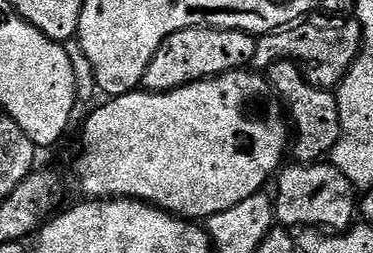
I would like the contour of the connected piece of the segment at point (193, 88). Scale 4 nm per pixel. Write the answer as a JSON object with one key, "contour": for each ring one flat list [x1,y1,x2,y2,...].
{"contour":[[242,69,216,75,214,79,200,79,198,83,188,83,174,91,155,93,138,89,126,95,112,96,102,107,94,106,85,128,81,131,81,156,77,159,77,183,86,200,94,199,140,199,143,203,151,203,160,207,170,215,179,215,190,221,207,221,213,215,227,213,227,209,235,209,239,201,247,201,247,197,257,195,265,182,272,180,281,170,291,147,291,131,279,102,268,78,253,69]]}

